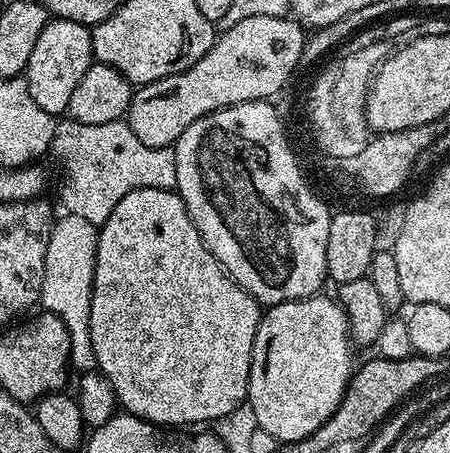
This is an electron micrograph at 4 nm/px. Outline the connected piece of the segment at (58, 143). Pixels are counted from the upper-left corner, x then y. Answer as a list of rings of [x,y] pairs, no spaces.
[[[65,118],[56,124],[49,154],[58,161],[64,161],[64,179],[60,189],[64,211],[89,220],[98,227],[104,224],[114,207],[130,191],[173,190],[177,183],[175,150],[170,147],[146,147],[122,119],[100,125],[86,125]]]

